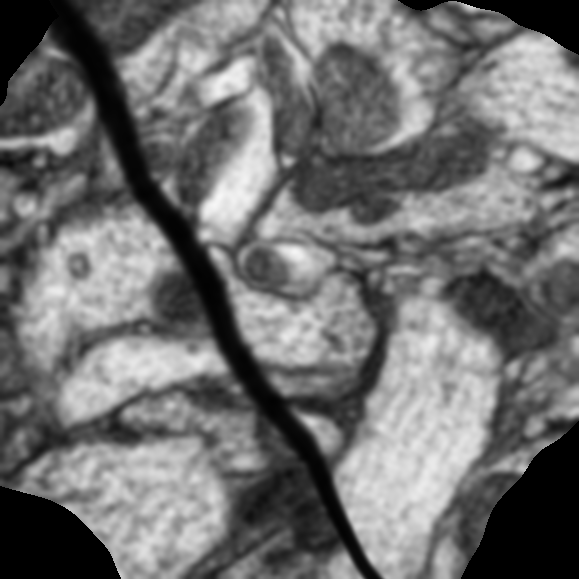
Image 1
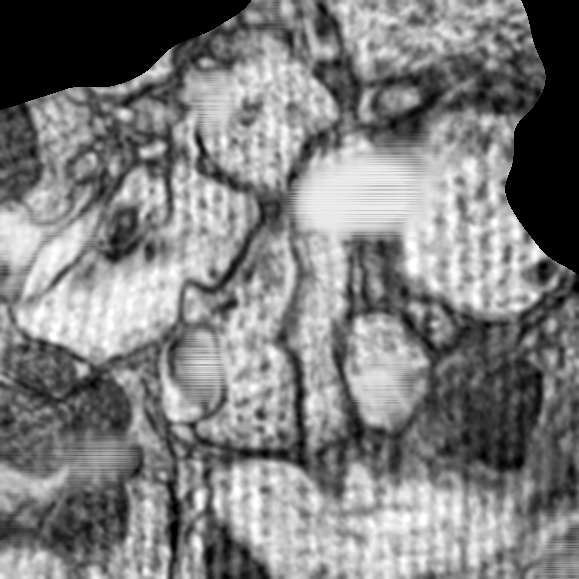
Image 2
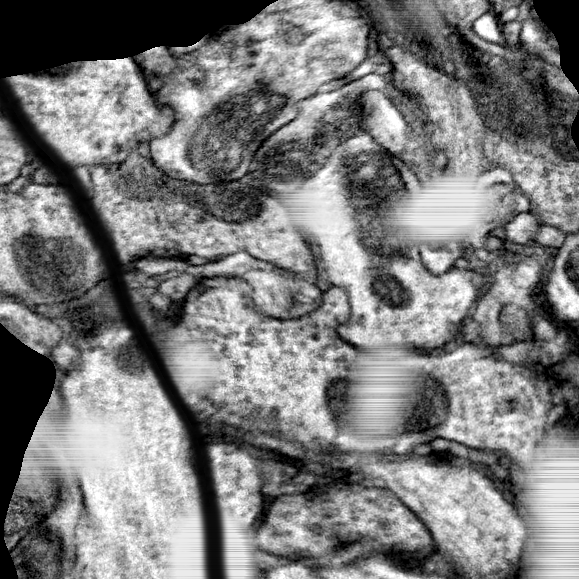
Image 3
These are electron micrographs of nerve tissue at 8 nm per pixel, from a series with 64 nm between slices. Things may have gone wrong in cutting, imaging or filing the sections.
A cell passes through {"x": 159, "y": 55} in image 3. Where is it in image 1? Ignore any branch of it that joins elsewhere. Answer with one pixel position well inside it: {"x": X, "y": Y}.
{"x": 487, "y": 28}

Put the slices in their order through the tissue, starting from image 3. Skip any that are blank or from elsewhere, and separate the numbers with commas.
3, 1, 2

